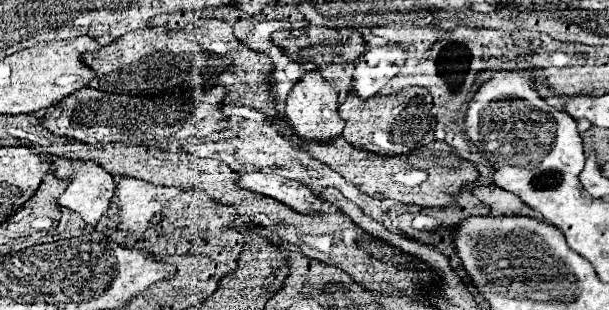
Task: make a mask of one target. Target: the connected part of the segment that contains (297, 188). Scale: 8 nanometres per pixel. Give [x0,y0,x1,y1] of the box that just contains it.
[236,172,320,214]

